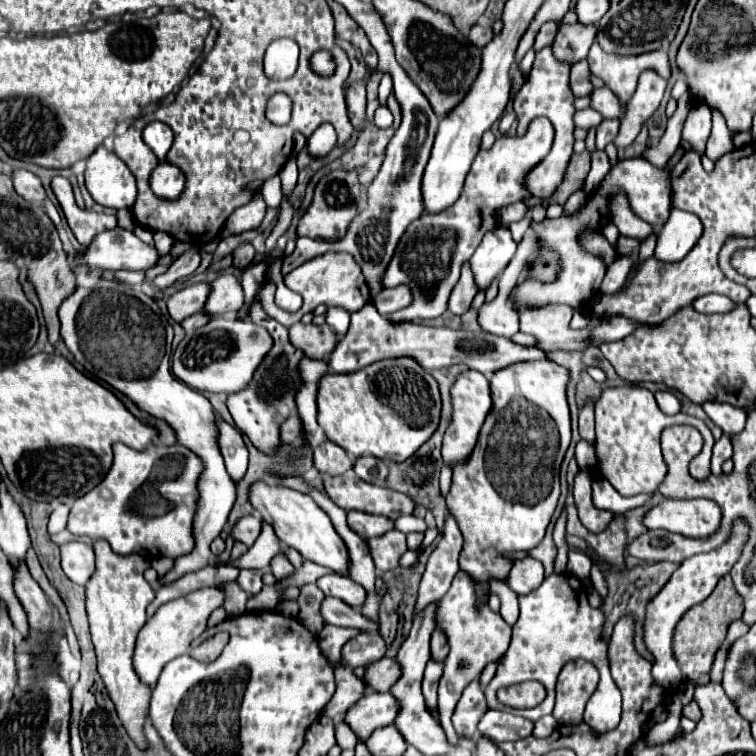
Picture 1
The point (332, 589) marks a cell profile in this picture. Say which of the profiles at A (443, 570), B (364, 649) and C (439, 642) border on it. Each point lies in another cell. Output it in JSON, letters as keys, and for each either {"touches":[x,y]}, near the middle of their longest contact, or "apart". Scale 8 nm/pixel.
{"A":"apart","B":"apart","C":"apart"}

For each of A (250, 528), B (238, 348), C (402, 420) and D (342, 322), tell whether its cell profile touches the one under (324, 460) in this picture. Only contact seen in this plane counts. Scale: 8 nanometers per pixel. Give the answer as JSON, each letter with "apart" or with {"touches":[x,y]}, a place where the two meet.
{"A":"apart","B":"apart","C":{"touches":[342,448]},"D":"apart"}

